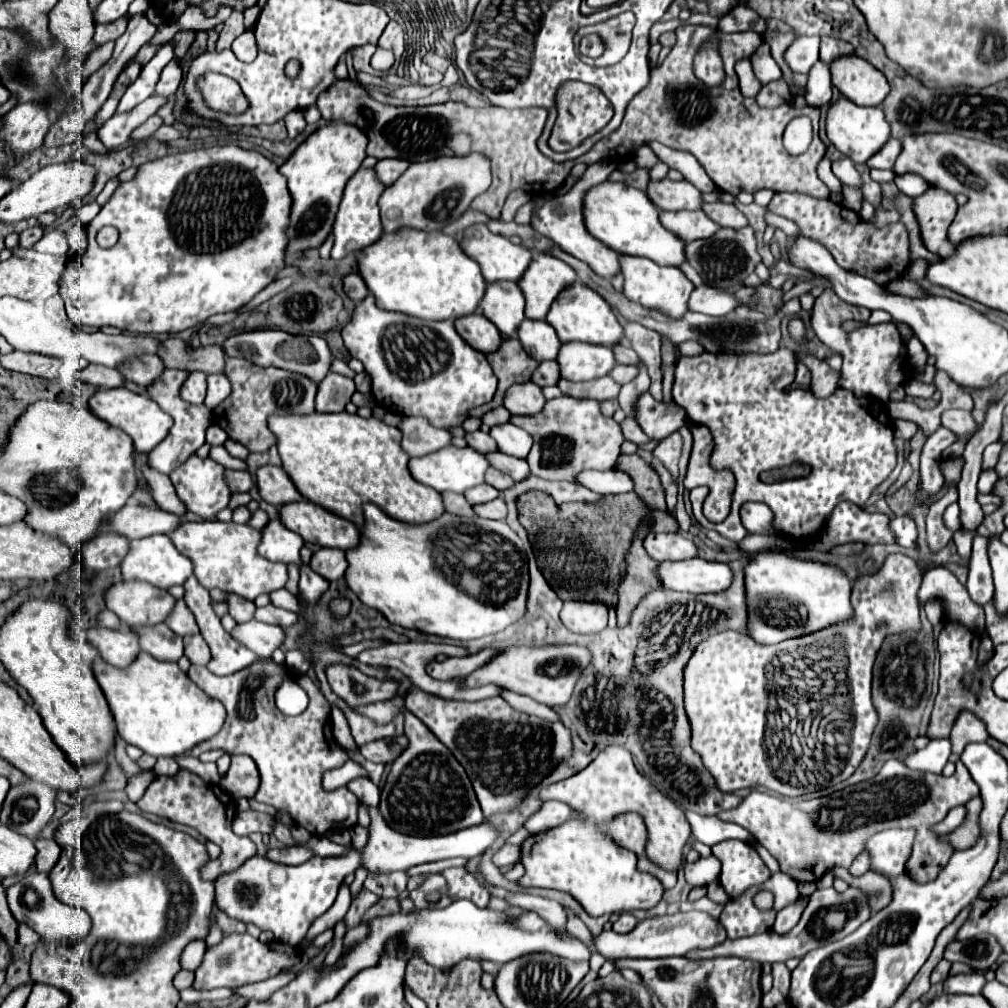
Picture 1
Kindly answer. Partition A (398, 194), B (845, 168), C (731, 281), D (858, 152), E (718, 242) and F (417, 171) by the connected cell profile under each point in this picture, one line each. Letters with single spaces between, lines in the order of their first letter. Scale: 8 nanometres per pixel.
A F
B
C E
D

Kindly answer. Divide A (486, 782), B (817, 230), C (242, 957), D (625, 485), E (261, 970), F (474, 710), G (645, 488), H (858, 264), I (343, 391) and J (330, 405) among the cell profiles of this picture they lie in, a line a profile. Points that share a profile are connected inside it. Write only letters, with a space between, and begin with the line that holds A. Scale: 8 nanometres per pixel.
A F
B H
C E
D
G
I J

